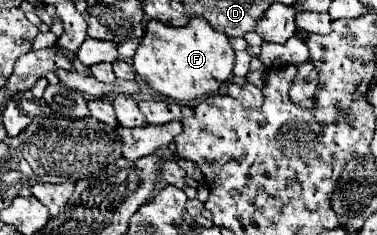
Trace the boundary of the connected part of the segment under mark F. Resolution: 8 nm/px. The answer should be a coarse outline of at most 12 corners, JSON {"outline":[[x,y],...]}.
{"outline":[[149,21],[133,57],[157,93],[193,101],[231,77],[229,37]]}

